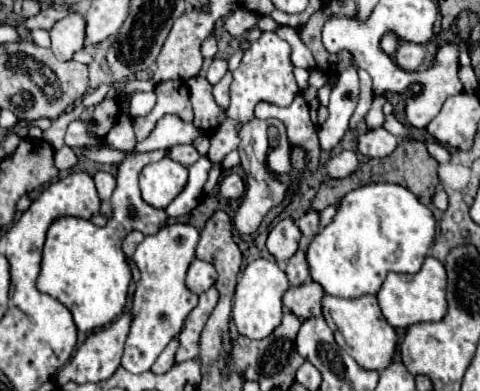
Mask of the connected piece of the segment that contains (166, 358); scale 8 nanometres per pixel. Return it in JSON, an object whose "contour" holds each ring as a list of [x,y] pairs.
{"contour":[[[172,338],[170,344],[162,350],[162,354],[158,356],[158,360],[154,362],[152,372],[154,372],[154,374],[164,374],[164,372],[168,372],[168,370],[174,366],[174,354],[176,354],[176,350],[178,350],[178,338]]]}

